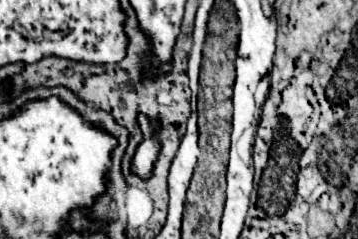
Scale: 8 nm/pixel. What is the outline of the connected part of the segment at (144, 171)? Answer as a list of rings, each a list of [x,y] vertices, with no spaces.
[[[139,115],[139,125],[143,129],[143,135],[145,135],[145,141],[137,147],[137,153],[135,153],[135,159],[133,159],[133,173],[147,179],[151,175],[151,169],[153,169],[153,163],[157,159],[157,153],[159,153],[159,143],[155,139],[155,129],[151,125],[151,119],[147,115]]]

